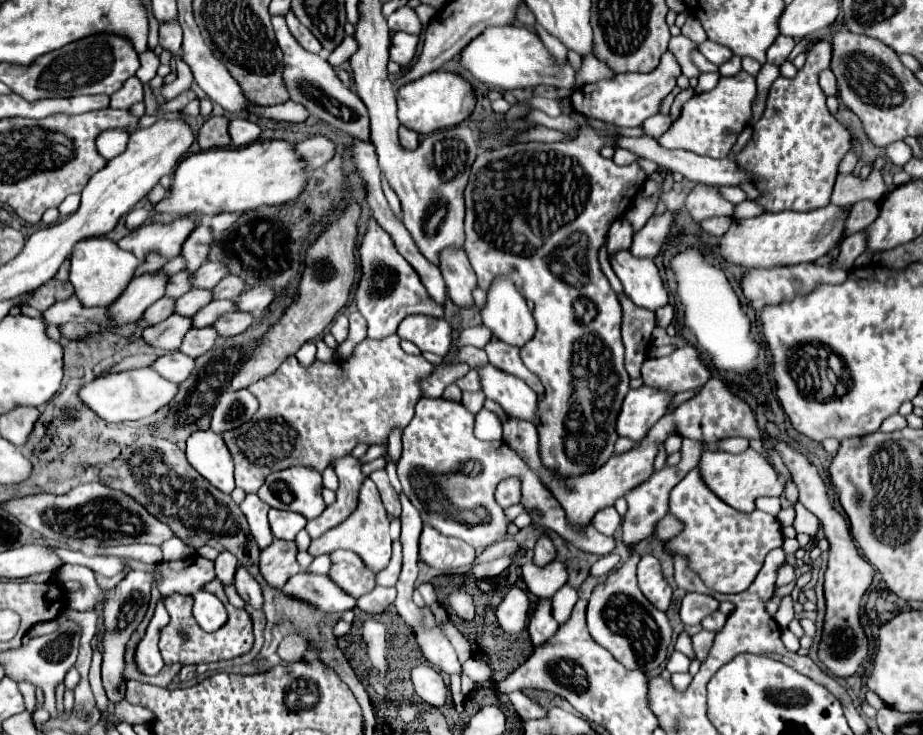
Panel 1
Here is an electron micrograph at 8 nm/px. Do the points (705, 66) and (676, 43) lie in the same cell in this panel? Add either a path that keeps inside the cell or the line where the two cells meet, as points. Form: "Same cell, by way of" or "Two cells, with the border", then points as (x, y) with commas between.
Two cells, with the border (697, 49), (691, 52), (691, 58), (695, 66), (701, 72), (701, 74)

